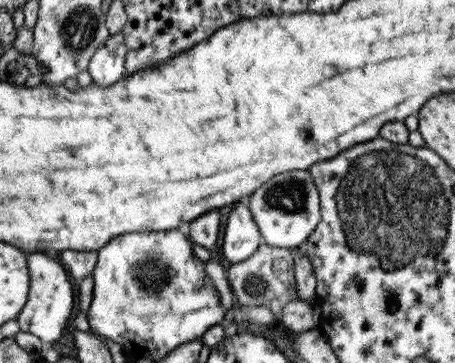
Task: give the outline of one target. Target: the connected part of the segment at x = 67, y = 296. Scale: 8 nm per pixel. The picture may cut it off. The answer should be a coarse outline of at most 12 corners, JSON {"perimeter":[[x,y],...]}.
{"perimeter":[[31,254],[20,330],[57,343],[75,300],[57,255]]}

